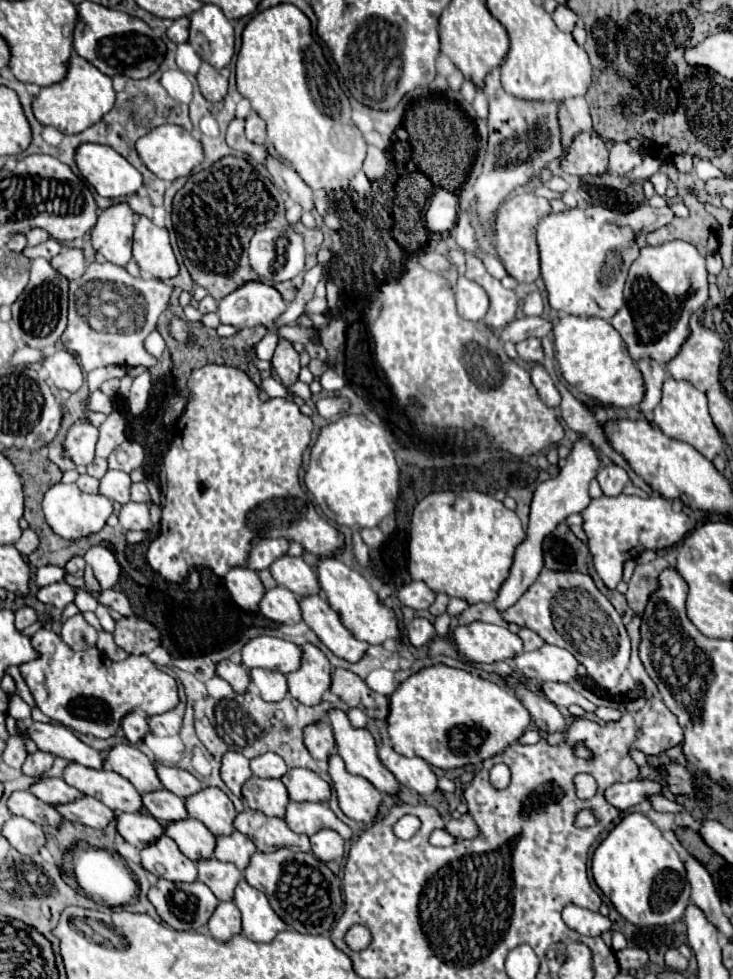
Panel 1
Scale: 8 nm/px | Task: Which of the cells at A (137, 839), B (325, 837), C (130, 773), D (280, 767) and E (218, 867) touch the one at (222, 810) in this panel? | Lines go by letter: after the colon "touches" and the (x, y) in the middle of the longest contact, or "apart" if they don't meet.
A: apart
B: apart
C: apart
D: apart
E: apart

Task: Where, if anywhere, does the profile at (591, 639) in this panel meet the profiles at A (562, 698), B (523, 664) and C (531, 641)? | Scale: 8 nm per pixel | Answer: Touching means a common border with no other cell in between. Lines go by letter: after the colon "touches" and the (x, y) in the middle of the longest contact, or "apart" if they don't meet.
A: apart
B: touches (564, 649)
C: touches (534, 632)

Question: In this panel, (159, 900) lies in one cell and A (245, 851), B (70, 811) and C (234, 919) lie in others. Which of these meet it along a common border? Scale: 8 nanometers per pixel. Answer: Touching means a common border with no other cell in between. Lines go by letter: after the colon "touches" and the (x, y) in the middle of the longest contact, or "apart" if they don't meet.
A: apart
B: apart
C: touches (211, 915)

